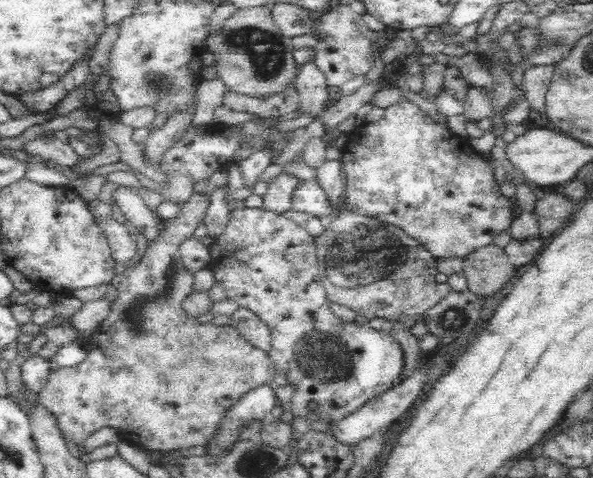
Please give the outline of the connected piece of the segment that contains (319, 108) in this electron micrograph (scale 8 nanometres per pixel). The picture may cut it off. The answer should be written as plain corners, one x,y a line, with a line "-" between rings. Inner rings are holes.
314,59
297,67
293,84
299,94
303,114
317,117
325,110
328,83
326,75
316,66

